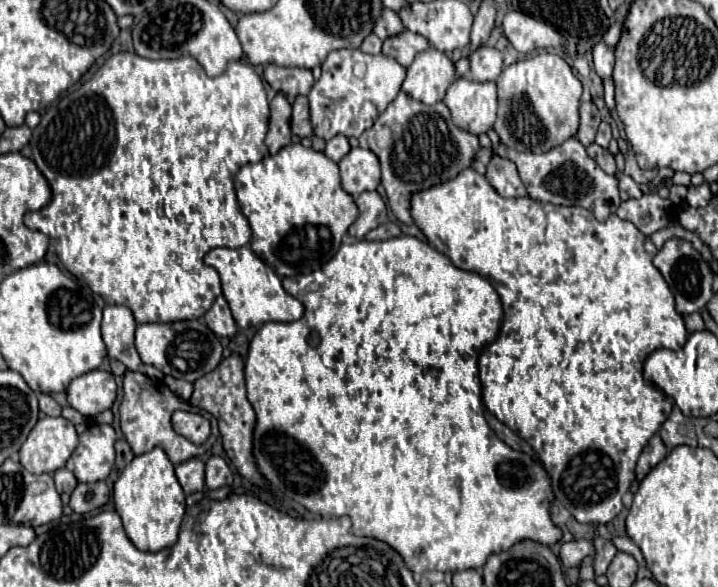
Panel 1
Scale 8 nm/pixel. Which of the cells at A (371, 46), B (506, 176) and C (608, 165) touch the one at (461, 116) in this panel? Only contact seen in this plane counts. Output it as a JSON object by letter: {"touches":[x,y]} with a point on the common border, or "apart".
{"A":"apart","B":"apart","C":"apart"}

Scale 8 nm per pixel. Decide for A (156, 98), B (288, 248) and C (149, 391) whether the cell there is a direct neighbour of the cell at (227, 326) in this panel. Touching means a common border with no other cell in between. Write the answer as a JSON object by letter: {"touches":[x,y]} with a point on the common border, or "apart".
{"A":{"touches":[211,304]},"B":"apart","C":"apart"}

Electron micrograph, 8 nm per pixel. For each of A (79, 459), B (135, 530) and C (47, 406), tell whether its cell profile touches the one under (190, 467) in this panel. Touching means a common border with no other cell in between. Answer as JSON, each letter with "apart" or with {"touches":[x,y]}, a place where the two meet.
{"A":"apart","B":{"touches":[178,481]},"C":"apart"}

